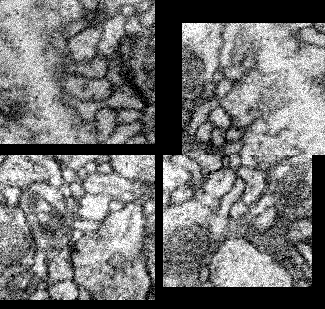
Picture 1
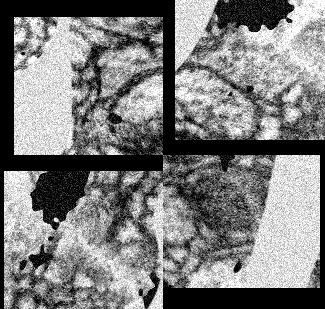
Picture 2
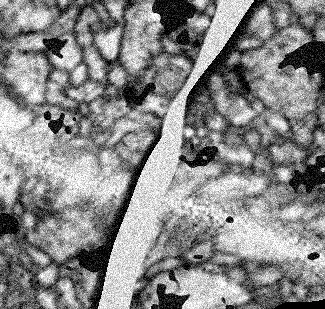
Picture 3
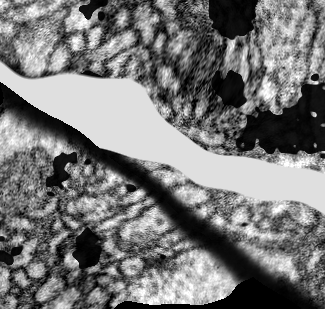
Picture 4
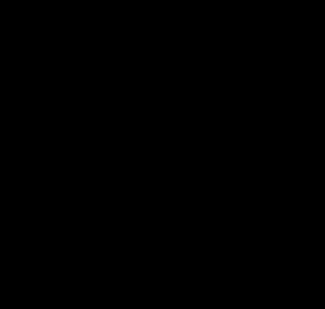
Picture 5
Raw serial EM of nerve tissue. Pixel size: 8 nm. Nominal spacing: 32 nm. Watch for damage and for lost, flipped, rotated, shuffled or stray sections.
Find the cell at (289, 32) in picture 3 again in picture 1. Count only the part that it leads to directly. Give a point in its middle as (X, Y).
(107, 263)

